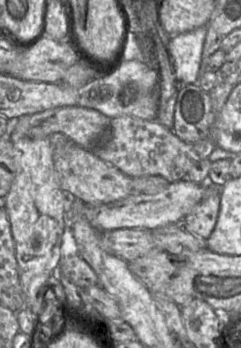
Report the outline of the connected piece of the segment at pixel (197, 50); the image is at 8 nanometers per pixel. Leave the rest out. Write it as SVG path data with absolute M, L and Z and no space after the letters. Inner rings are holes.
M204 25L170 38L168 52L175 75L184 85L198 80L206 34L207 26Z

